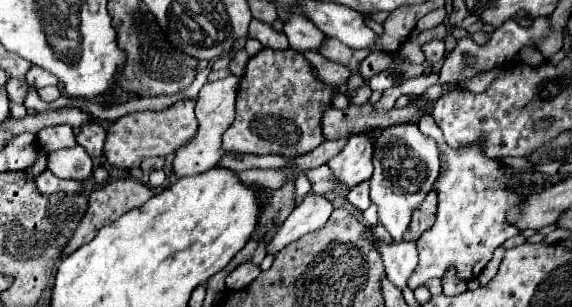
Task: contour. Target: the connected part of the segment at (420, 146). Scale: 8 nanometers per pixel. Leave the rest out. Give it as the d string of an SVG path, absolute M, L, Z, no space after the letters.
M394 125L382 129L374 151L374 175L370 177L370 199L378 205L378 221L386 227L394 241L404 241L412 213L432 191L440 171L438 147L428 137L422 137L418 125Z

